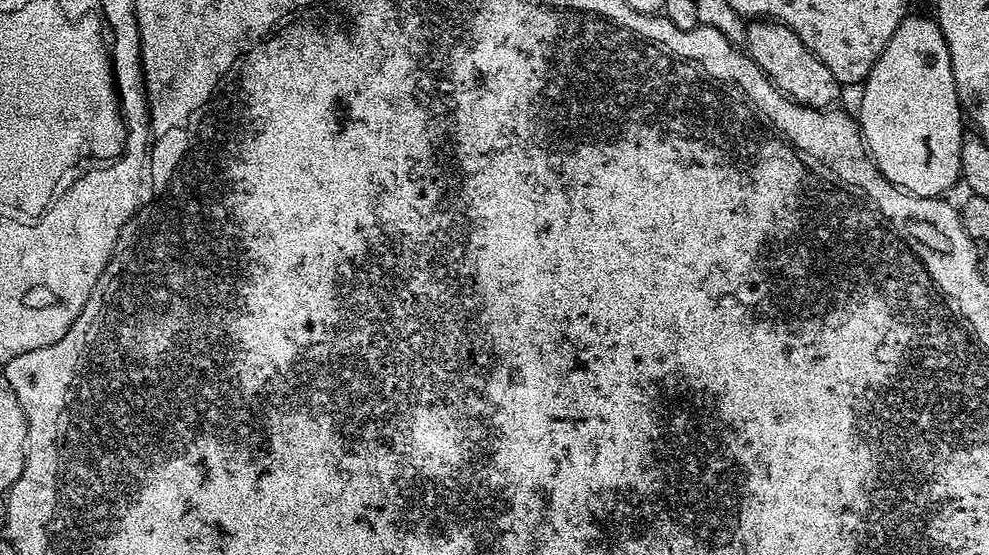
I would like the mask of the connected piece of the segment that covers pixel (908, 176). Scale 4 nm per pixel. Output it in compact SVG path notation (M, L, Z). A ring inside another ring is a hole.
M909 14L904 17L903 22L898 26L898 30L894 30L894 38L890 38L890 42L886 42L886 50L882 50L882 54L874 62L874 66L870 70L868 79L863 81L862 89L864 93L860 96L860 116L858 115L858 123L860 125L860 135L864 137L865 145L868 149L868 155L872 157L872 161L876 163L876 168L883 174L894 187L902 189L903 192L909 192L915 196L938 196L943 197L944 192L948 192L955 186L956 180L961 179L960 175L960 151L966 139L966 120L962 115L960 99L958 98L958 90L954 86L954 70L950 66L950 54L946 46L946 38L942 34L939 24L931 15L915 16Z

